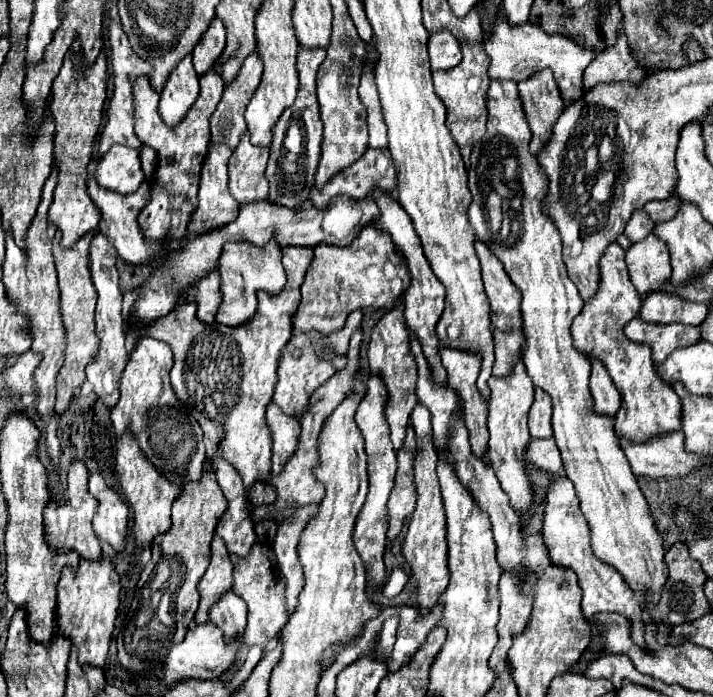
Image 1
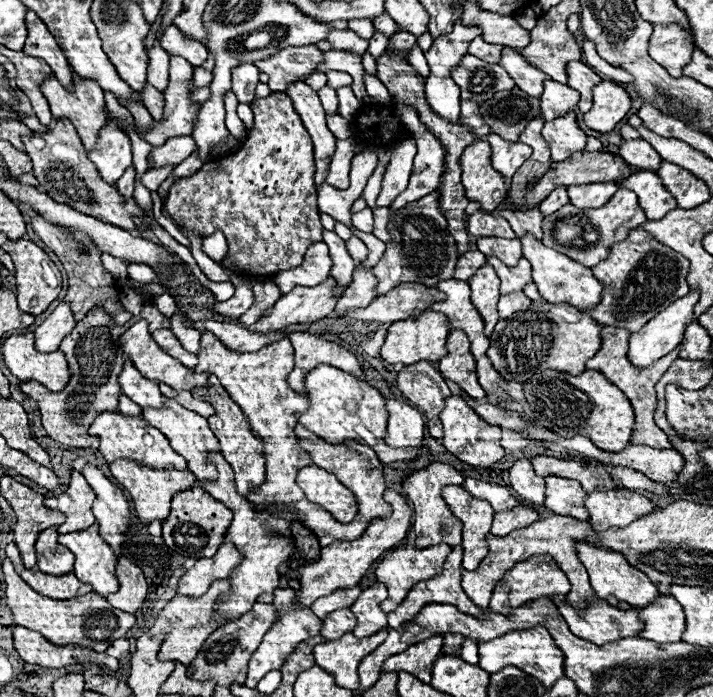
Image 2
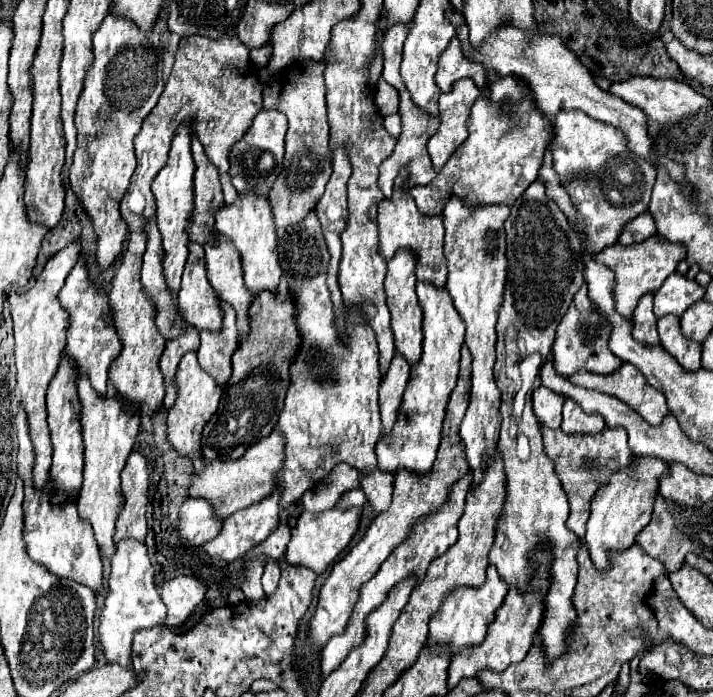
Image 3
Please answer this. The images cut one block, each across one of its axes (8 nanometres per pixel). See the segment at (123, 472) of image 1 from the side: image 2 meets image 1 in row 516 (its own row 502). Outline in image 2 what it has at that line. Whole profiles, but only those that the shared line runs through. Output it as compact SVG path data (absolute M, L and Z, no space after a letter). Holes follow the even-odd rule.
M126 458L112 462L110 472L116 478L116 482L120 486L124 486L126 492L130 492L130 498L134 500L136 516L140 518L142 524L150 524L152 520L164 520L170 514L172 496L180 490L188 490L196 482L196 478L190 470L154 470L154 468L146 468L138 462L126 460Z

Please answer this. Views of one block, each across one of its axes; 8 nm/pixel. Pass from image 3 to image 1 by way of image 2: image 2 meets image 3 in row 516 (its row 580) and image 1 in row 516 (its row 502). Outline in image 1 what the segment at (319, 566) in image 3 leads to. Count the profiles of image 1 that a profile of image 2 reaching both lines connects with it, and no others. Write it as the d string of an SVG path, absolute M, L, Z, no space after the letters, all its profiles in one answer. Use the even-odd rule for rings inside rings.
M410 478L396 480L396 486L388 500L388 512L390 512L388 540L394 540L400 534L404 520L414 512L416 500L418 500L418 494L414 488L414 482Z

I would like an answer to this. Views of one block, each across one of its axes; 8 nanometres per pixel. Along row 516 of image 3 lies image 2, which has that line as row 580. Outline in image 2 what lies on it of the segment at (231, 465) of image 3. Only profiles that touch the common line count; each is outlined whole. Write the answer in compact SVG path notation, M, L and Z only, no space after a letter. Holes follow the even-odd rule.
M216 580L208 592L200 598L188 598L188 596L174 596L166 606L164 610L158 614L154 626L146 632L150 636L154 634L162 634L164 636L164 642L160 646L160 652L158 652L158 660L160 662L166 662L166 660L174 660L174 662L182 662L182 664L190 664L198 650L202 648L202 642L210 636L210 632L214 632L214 626L210 624L212 620L212 614L214 614L214 602L216 598L222 594L222 592L228 592L230 590L230 582L228 580Z

